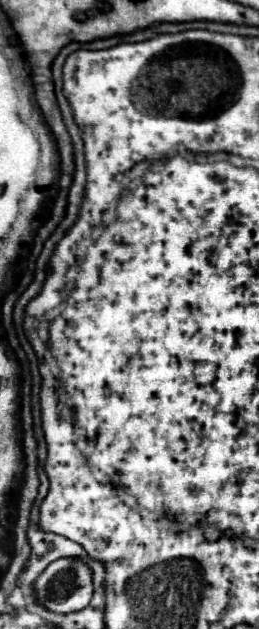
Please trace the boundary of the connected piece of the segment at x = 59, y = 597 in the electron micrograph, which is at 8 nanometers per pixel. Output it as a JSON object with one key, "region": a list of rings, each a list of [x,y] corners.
{"region":[[[62,557],[50,563],[36,581],[40,603],[58,613],[84,609],[94,593],[92,571],[78,557]]]}

